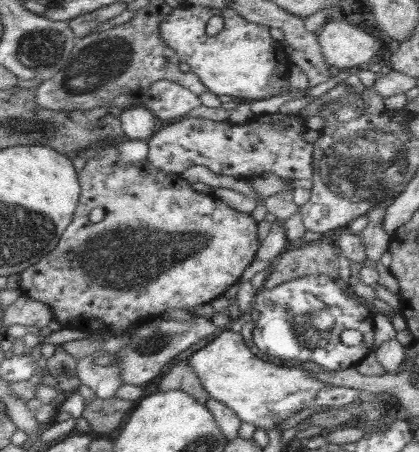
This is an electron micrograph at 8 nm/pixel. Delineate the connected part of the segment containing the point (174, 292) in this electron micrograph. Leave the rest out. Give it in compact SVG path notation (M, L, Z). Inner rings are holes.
M111 142L105 147L96 151L98 159L87 161L85 168L79 171L78 181L81 186L81 194L71 225L65 229L63 237L59 238L59 243L43 256L38 263L25 269L20 275L20 292L22 295L45 303L53 311L54 320L58 321L63 328L79 329L83 333L101 333L107 336L121 336L127 328L144 317L152 314L163 314L169 309L186 309L190 311L193 307L199 307L203 303L210 303L216 298L223 296L225 291L239 282L245 269L256 259L256 253L260 243L257 240L257 222L247 214L231 209L216 198L213 194L197 193L192 184L182 177L181 174L168 173L152 167L150 160L143 159L138 163L124 163L122 155L118 151L118 145ZM97 208L105 210L105 218L98 223L89 220L91 211Z

